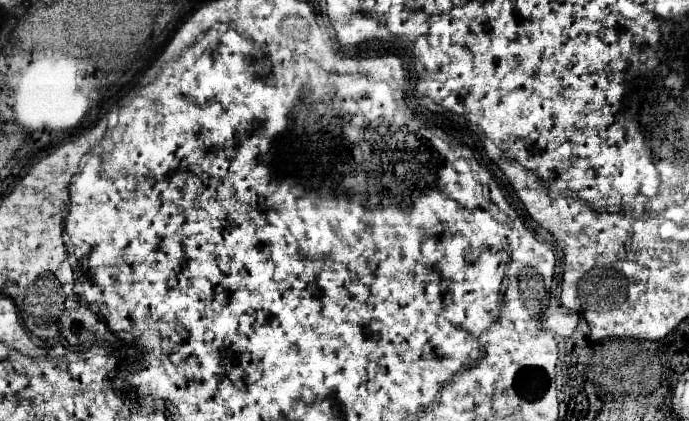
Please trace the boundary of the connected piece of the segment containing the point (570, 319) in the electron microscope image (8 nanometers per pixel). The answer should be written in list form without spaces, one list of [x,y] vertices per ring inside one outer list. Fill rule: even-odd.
[[[555,309],[553,313],[549,313],[543,319],[543,327],[547,331],[553,331],[559,337],[571,337],[571,333],[575,331],[579,321],[579,315],[575,311],[567,311],[567,309]]]

